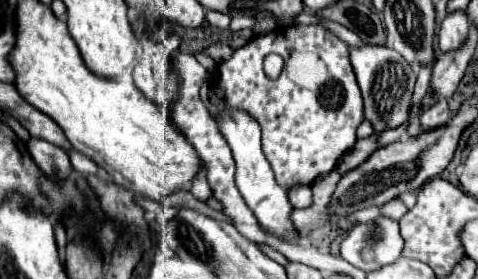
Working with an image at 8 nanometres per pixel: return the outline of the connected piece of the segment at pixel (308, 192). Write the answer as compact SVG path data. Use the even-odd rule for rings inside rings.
M312 185L310 187L294 187L294 191L288 191L288 199L294 207L310 207L312 205Z

